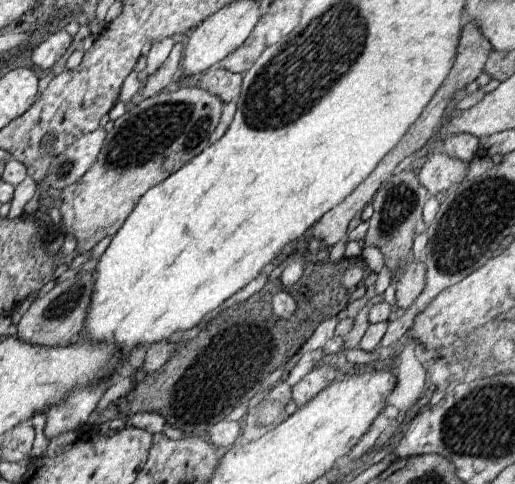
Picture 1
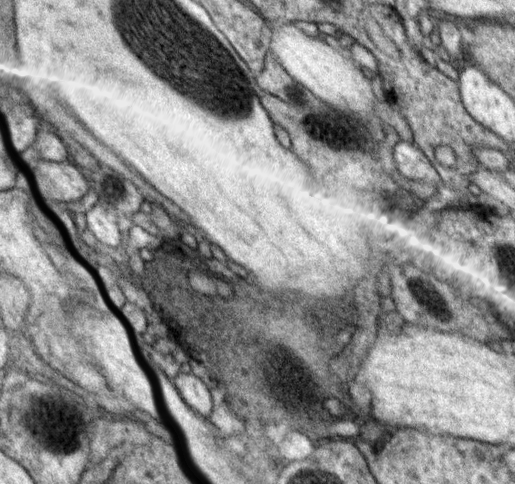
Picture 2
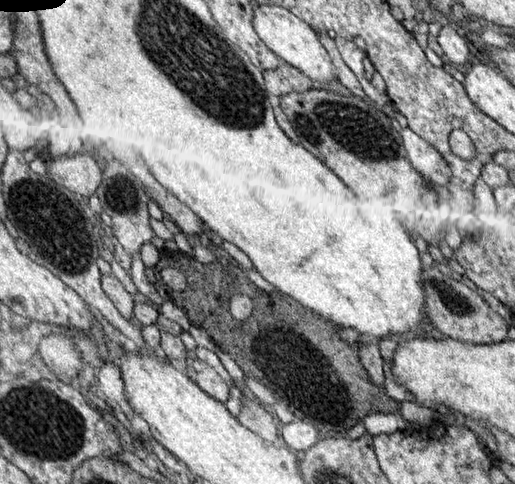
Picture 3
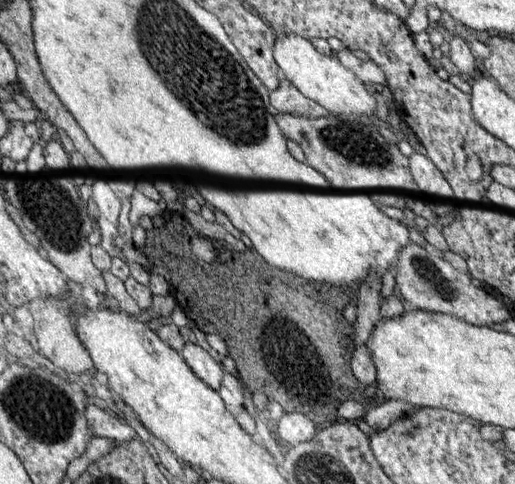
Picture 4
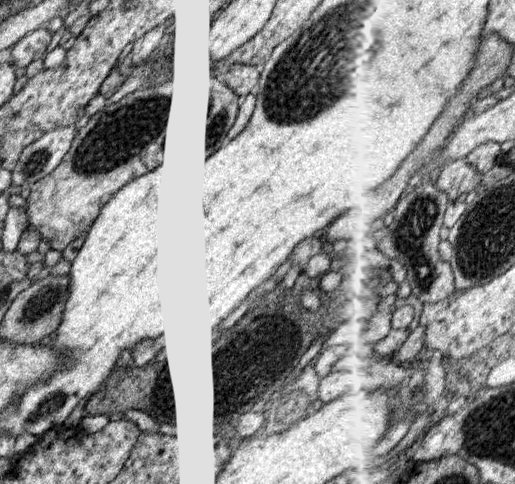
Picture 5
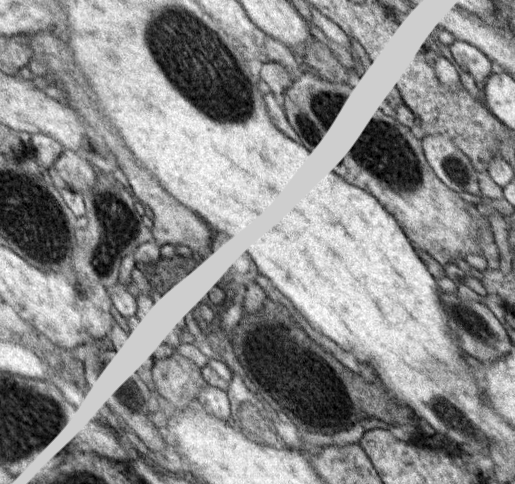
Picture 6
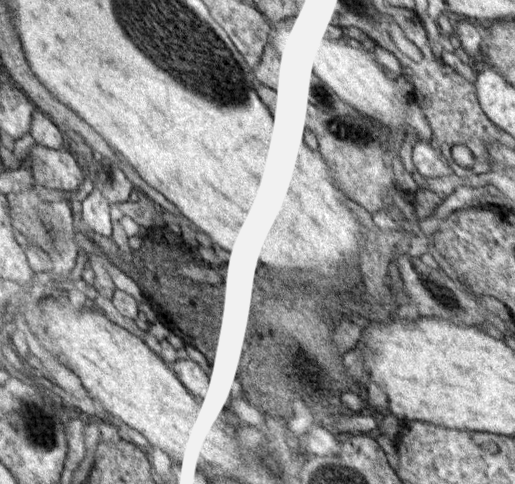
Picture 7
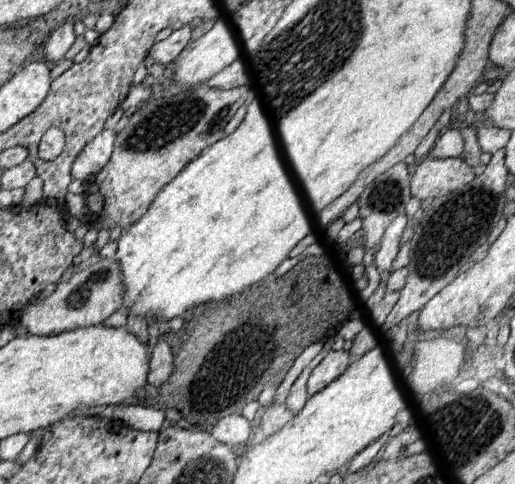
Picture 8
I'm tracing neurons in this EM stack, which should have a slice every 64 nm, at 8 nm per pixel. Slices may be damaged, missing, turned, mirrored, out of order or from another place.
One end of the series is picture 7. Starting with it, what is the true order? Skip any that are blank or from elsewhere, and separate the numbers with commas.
7, 2, 4, 8, 3, 1, 5, 6

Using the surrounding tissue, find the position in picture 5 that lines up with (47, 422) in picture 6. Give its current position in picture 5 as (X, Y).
(482, 431)

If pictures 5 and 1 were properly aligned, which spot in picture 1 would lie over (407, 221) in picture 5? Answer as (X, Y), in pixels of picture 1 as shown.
(385, 216)

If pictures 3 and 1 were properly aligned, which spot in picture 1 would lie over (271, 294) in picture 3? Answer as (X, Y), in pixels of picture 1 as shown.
(251, 293)

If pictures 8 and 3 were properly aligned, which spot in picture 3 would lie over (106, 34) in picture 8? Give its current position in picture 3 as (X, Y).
(411, 38)

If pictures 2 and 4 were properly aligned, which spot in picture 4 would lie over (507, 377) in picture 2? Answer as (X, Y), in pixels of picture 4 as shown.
(508, 357)

